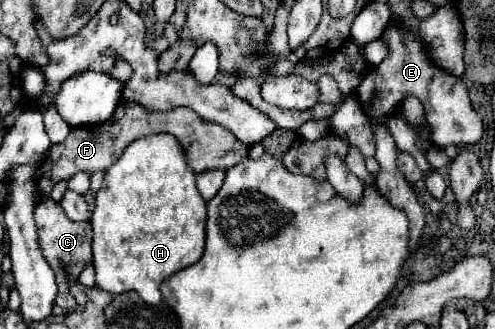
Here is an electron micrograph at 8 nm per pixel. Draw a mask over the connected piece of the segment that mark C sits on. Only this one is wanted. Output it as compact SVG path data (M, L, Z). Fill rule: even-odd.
M42 199L34 209L34 219L36 219L36 227L38 227L38 237L40 237L40 245L42 245L42 253L44 259L48 261L48 265L52 267L54 275L56 275L56 283L58 283L58 297L56 297L56 305L66 309L66 311L74 311L76 309L76 299L70 295L64 273L62 273L62 263L72 265L72 263L80 263L80 269L84 267L86 261L92 261L92 227L89 222L74 222L66 217L66 213L62 211L60 204L53 199Z

